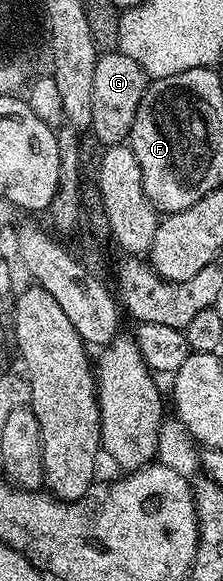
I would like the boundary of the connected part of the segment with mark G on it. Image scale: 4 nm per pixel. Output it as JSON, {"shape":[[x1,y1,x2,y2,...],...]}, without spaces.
{"shape":[[108,51,100,54,93,69,93,113,91,114,90,134,93,133,103,145,119,145,131,134,133,117,137,117,137,105,147,92,149,77,133,61,133,57,122,51]]}

